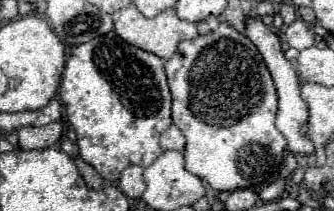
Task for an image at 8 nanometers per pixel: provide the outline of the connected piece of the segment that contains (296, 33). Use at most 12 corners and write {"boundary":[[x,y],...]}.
{"boundary":[[297,18],[287,26],[285,42],[295,50],[315,44],[309,24]]}

